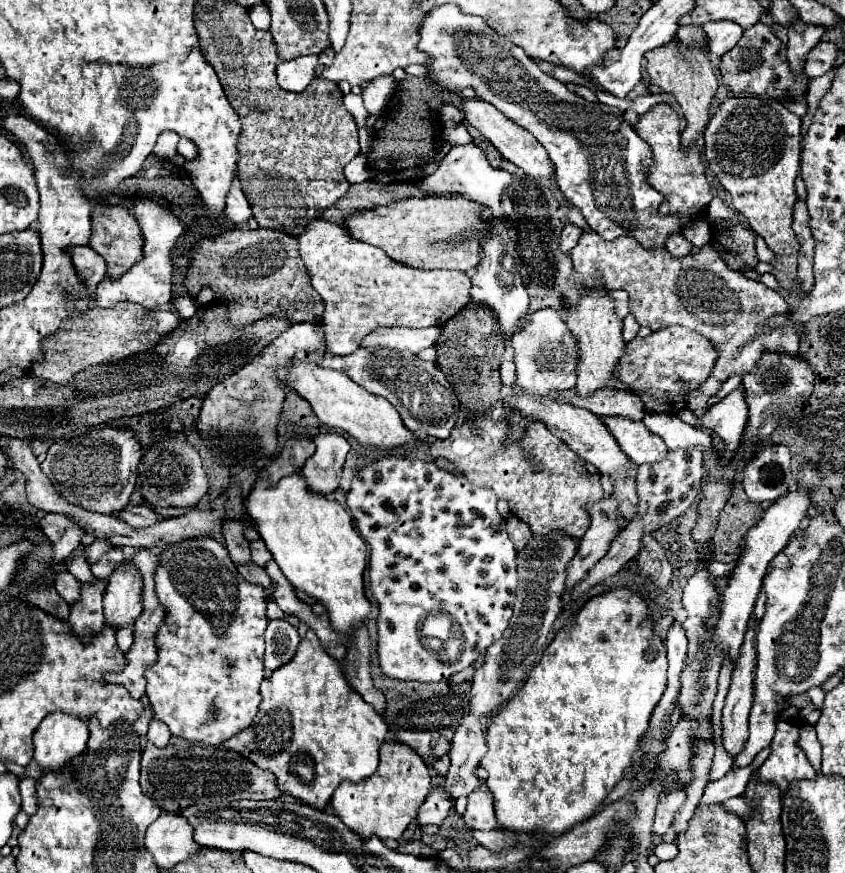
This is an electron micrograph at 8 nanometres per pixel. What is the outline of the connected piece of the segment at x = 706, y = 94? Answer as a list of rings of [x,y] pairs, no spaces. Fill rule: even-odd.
[[[670,42],[670,44],[650,50],[646,54],[646,72],[648,72],[650,80],[656,86],[660,86],[662,92],[672,94],[682,108],[682,114],[686,118],[686,128],[682,132],[682,148],[684,150],[698,148],[700,154],[704,156],[704,130],[712,118],[710,106],[712,106],[712,98],[718,88],[718,80],[714,76],[712,64],[708,62],[708,56],[698,48],[682,48],[682,46],[676,46],[674,42]],[[680,50],[686,50],[684,58],[678,58]]]

